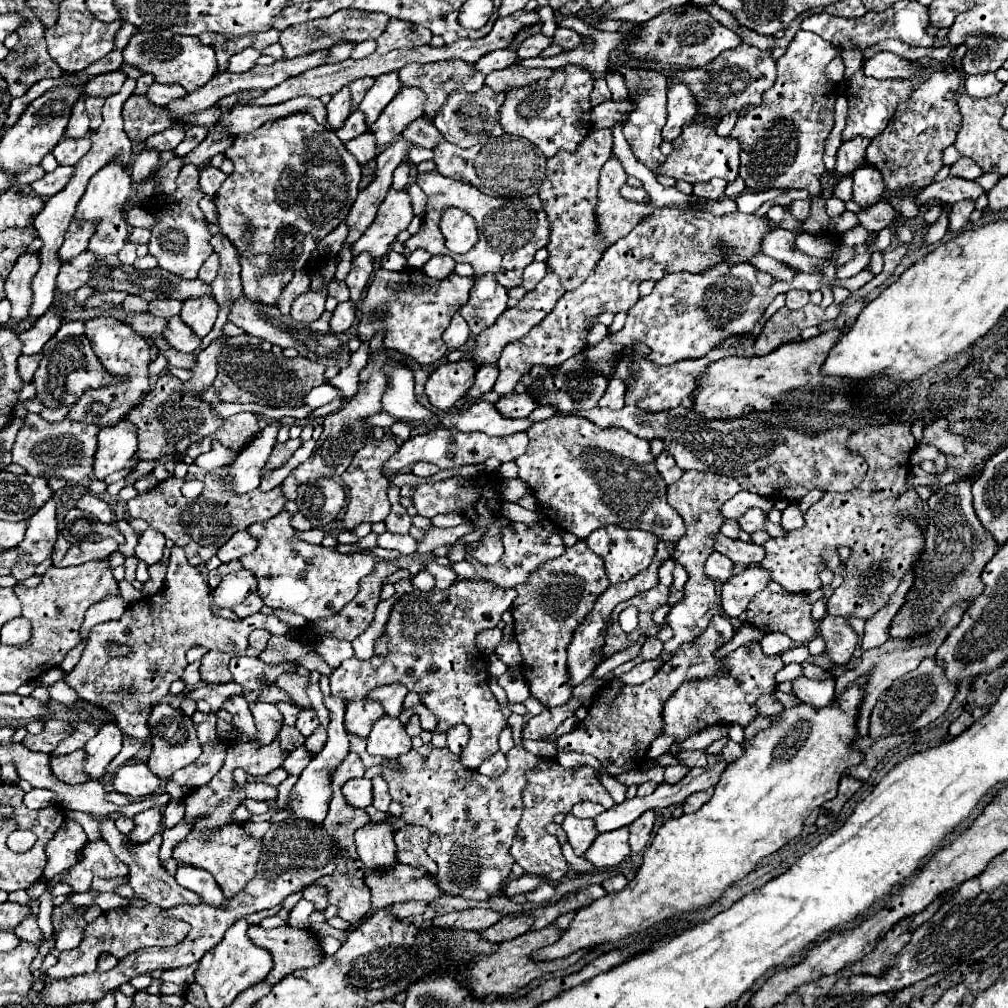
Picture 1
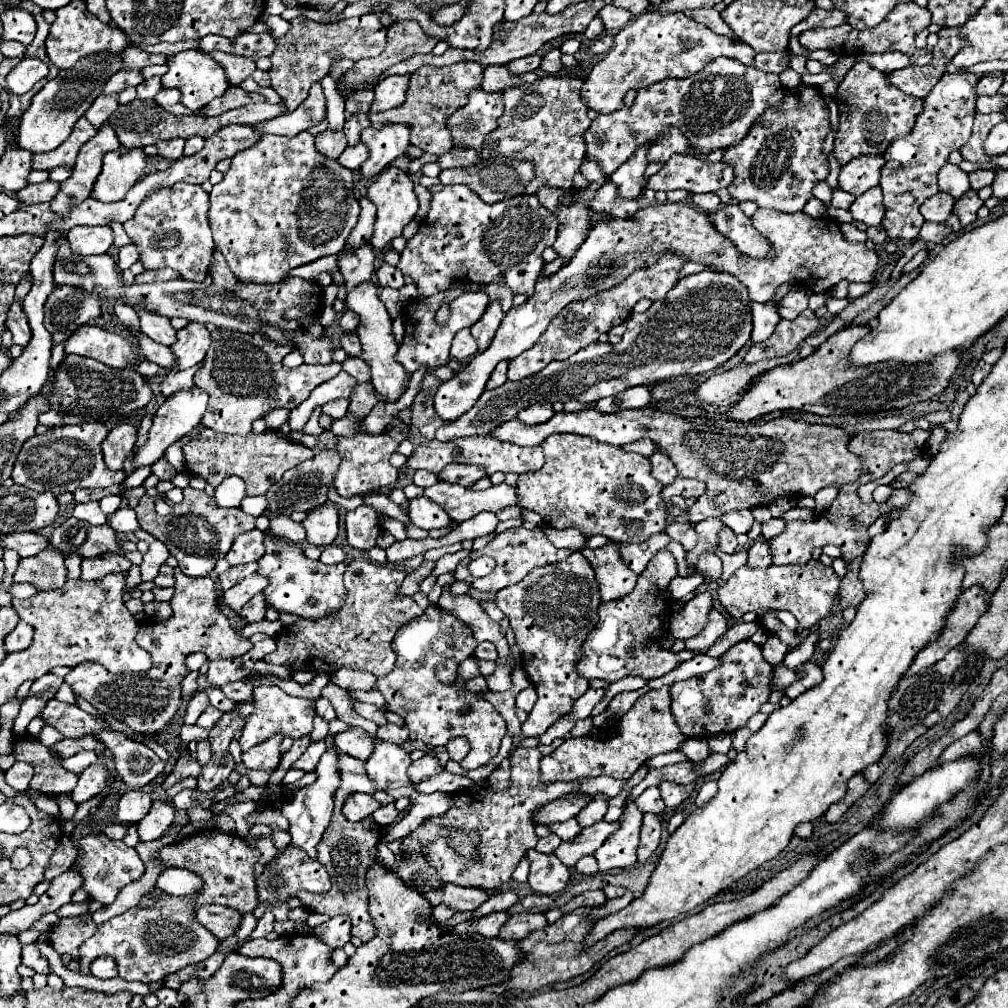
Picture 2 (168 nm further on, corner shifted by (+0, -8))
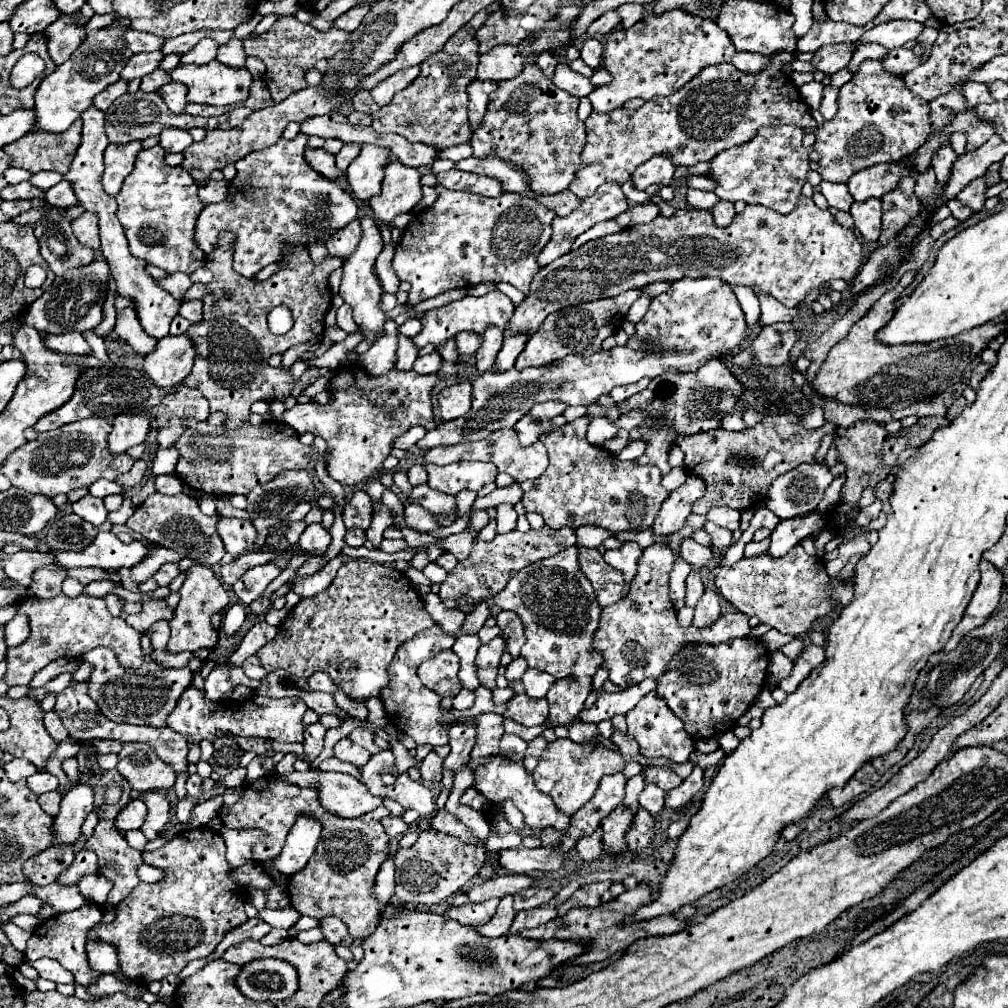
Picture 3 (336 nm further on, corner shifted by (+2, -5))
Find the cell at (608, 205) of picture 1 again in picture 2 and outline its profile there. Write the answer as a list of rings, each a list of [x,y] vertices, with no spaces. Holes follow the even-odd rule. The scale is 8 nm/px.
[[[683,202],[648,205],[641,208],[627,220],[613,218],[609,222],[601,222],[601,224],[593,226],[589,230],[587,240],[579,246],[579,252],[575,252],[575,256],[561,270],[557,270],[555,274],[539,278],[537,284],[535,284],[535,294],[525,304],[513,306],[505,314],[505,318],[503,318],[495,338],[493,338],[491,346],[485,352],[477,354],[465,366],[465,370],[457,372],[451,380],[447,380],[447,382],[443,382],[439,386],[439,390],[435,394],[435,410],[437,410],[437,414],[445,422],[451,422],[451,420],[457,420],[457,416],[461,416],[463,412],[471,410],[473,404],[477,402],[477,398],[483,394],[483,390],[487,386],[487,380],[489,380],[491,372],[495,370],[495,366],[501,360],[513,360],[521,352],[531,348],[539,340],[539,336],[547,330],[551,320],[567,304],[571,304],[575,300],[587,300],[587,298],[595,296],[597,292],[603,292],[607,288],[615,288],[615,284],[621,284],[623,280],[627,280],[627,276],[631,276],[631,272],[637,272],[637,268],[649,268],[651,264],[655,264],[655,260],[659,260],[659,256],[663,252],[675,252],[677,256],[683,256],[683,262],[699,262],[699,264],[705,264],[705,266],[709,266],[709,268],[713,268],[717,272],[723,270],[727,274],[733,274],[747,288],[747,292],[751,296],[751,302],[769,302],[771,296],[775,296],[777,288],[781,284],[787,284],[787,282],[799,282],[799,284],[807,286],[811,292],[821,294],[821,292],[827,292],[829,288],[833,288],[841,280],[847,280],[847,282],[871,282],[873,280],[873,274],[877,270],[877,254],[873,250],[869,250],[863,242],[849,242],[849,240],[845,240],[839,224],[835,220],[831,220],[831,218],[811,218],[805,212],[783,214],[783,212],[777,212],[777,210],[757,208],[757,212],[751,216],[751,222],[753,222],[753,228],[757,232],[761,232],[761,236],[765,240],[771,242],[771,248],[775,252],[773,258],[757,260],[757,258],[741,254],[721,232],[717,232],[717,228],[711,224],[711,220],[709,220],[709,216],[705,212],[701,212],[701,210],[693,208],[693,206],[687,206]]]

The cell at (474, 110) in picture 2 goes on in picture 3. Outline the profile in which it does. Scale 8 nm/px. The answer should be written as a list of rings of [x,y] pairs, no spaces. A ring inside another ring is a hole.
[[[471,81],[467,87],[469,93],[469,125],[475,131],[481,125],[481,119],[489,105],[489,95],[497,89],[495,81]]]

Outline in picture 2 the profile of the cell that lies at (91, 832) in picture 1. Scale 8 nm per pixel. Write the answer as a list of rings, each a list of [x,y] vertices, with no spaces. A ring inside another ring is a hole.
[[[69,794],[59,796],[57,804],[59,804],[59,810],[61,810],[61,818],[65,818],[65,820],[69,820],[75,814],[75,810],[77,810],[77,806],[73,804],[73,800],[71,800]]]

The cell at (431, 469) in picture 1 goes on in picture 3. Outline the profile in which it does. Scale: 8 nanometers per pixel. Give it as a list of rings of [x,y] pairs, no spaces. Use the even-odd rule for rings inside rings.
[[[413,465],[413,467],[407,471],[407,475],[409,475],[409,483],[411,483],[413,487],[427,483],[427,471],[425,471],[423,465]]]

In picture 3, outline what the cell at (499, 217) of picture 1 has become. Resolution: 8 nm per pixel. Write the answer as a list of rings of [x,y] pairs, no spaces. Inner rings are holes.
[[[435,185],[435,191],[437,201],[403,231],[393,257],[397,277],[411,283],[409,303],[417,305],[443,291],[485,281],[507,281],[527,295],[533,277],[541,269],[537,257],[551,241],[555,213],[519,193],[485,199],[475,193],[445,189],[443,185]]]

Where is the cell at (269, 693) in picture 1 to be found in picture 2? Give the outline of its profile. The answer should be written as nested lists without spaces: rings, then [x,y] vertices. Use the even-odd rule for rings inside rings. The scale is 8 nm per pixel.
[[[259,686],[253,690],[253,698],[255,698],[255,710],[253,710],[253,714],[247,716],[247,724],[245,724],[245,730],[241,736],[243,752],[261,744],[263,740],[269,740],[273,734],[291,736],[293,740],[297,740],[301,736],[307,736],[313,730],[313,716],[315,716],[313,700],[289,696],[277,686]]]

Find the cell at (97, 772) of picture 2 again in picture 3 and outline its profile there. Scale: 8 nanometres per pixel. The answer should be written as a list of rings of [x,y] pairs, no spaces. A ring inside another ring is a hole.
[[[87,783],[75,785],[61,799],[61,811],[53,821],[53,833],[55,833],[53,845],[75,843],[77,837],[81,835],[81,825],[91,811],[93,811],[93,787]]]

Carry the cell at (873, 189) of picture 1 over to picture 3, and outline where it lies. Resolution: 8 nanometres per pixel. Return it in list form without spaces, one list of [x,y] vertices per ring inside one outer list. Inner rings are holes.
[[[871,197],[863,203],[853,203],[851,205],[851,217],[855,221],[855,227],[857,231],[871,243],[875,243],[879,239],[879,233],[881,233],[881,201]]]

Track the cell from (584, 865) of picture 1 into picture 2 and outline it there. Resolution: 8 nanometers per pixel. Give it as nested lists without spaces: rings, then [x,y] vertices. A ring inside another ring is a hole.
[[[583,856],[577,864],[575,864],[575,870],[577,872],[581,872],[581,874],[587,874],[587,876],[591,876],[591,874],[597,874],[597,860],[593,858],[593,856]]]

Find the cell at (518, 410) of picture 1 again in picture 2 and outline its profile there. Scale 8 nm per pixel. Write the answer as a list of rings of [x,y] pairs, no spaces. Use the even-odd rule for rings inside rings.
[[[533,404],[529,408],[525,408],[523,412],[517,414],[517,418],[525,424],[543,424],[547,420],[551,420],[555,414],[551,404]]]

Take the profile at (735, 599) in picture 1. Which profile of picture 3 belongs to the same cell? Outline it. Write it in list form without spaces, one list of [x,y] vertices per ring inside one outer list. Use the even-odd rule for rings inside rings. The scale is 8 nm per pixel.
[[[801,545],[793,547],[791,553],[771,559],[767,553],[741,559],[733,567],[721,567],[715,587],[717,591],[745,615],[757,615],[761,623],[769,623],[781,633],[793,637],[807,635],[811,623],[817,617],[827,615],[833,609],[833,597],[829,595],[829,575],[819,557],[811,557]]]

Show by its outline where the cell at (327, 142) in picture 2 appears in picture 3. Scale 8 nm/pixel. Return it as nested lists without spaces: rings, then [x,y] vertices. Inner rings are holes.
[[[323,147],[321,149],[307,149],[305,157],[307,157],[309,165],[317,173],[321,173],[321,175],[325,175],[329,179],[337,179],[339,177],[339,171],[335,167],[335,155],[329,153],[327,149],[323,149]]]

